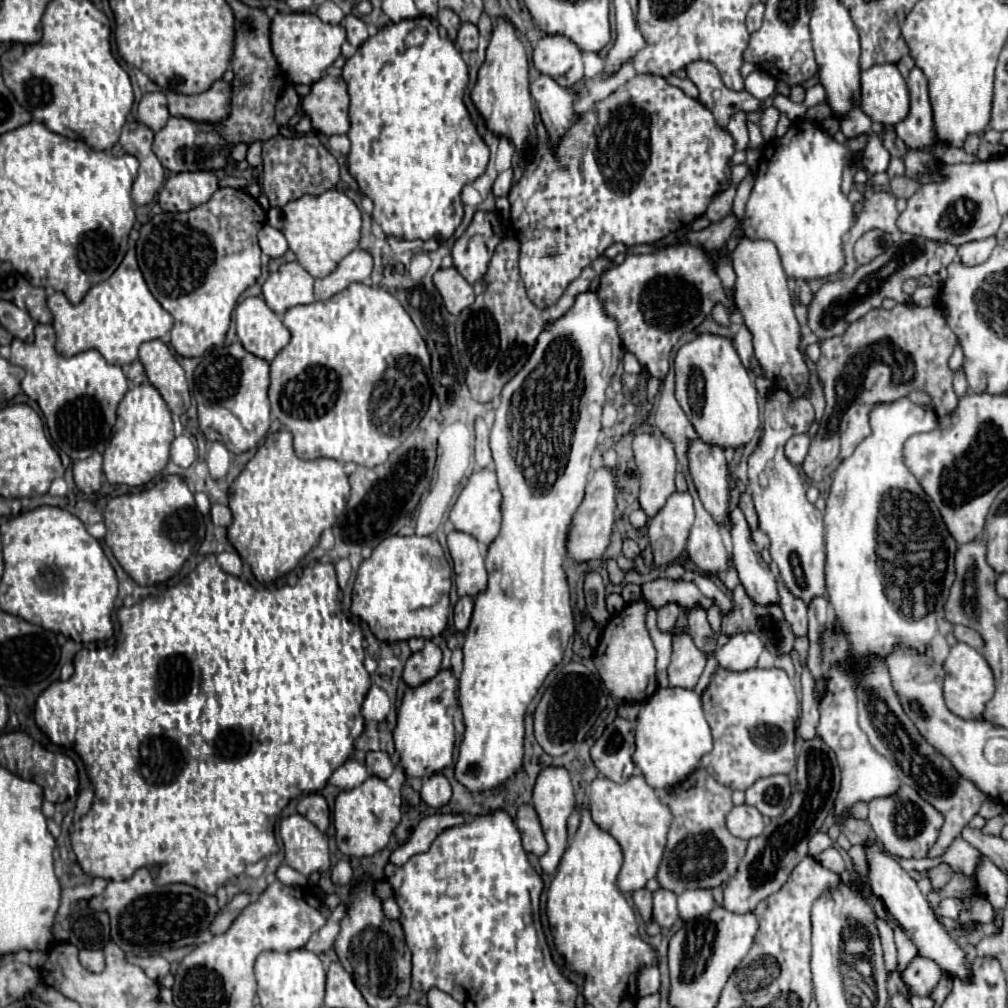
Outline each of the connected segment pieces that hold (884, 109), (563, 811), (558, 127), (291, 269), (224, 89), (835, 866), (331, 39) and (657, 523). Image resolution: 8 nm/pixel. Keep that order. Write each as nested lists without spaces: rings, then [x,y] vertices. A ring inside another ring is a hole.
[[[896,64],[872,66],[862,72],[860,106],[872,122],[894,126],[908,114],[908,88]]]
[[[546,768],[546,770],[542,770],[538,774],[538,780],[536,780],[536,786],[534,786],[532,804],[534,804],[536,812],[538,812],[538,818],[540,818],[546,842],[548,842],[546,854],[540,856],[540,866],[542,866],[544,872],[554,874],[556,868],[558,868],[558,864],[560,864],[560,860],[562,860],[562,854],[564,854],[564,850],[568,846],[566,820],[568,820],[568,816],[570,816],[570,812],[574,810],[574,804],[576,804],[570,774],[564,768]]]
[[[542,74],[530,82],[530,94],[536,100],[538,112],[550,132],[552,142],[556,142],[576,122],[570,88],[562,88],[550,76]]]
[[[288,262],[266,278],[262,292],[266,304],[278,316],[282,316],[288,308],[300,304],[312,304],[316,300],[312,284],[314,278],[298,262]]]
[[[216,80],[206,92],[202,94],[178,94],[178,92],[164,92],[168,98],[168,108],[172,116],[186,116],[192,120],[208,120],[220,122],[228,116],[228,96],[230,84],[224,80]]]
[[[828,848],[828,850],[822,852],[816,860],[822,862],[822,866],[826,866],[828,870],[832,870],[832,872],[836,872],[836,874],[842,874],[842,870],[846,870],[844,858],[842,858],[842,854],[840,854],[836,848]]]
[[[290,12],[290,14],[276,14],[272,18],[272,52],[280,62],[282,74],[292,84],[314,84],[322,78],[324,70],[332,66],[332,62],[340,56],[340,48],[346,42],[346,30],[342,26],[326,24],[316,14],[310,12]]]
[[[674,492],[666,500],[664,508],[648,524],[648,536],[656,566],[666,566],[684,552],[692,522],[692,496],[688,492]]]

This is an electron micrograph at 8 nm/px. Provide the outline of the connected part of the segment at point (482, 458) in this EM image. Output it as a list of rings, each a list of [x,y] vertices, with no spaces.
[[[482,418],[476,422],[476,466],[478,468],[488,468],[492,464],[490,448],[488,448],[488,428]]]

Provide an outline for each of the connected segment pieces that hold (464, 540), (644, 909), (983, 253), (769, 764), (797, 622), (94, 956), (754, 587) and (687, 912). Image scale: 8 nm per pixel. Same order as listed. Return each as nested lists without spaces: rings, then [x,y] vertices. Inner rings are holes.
[[[452,530],[448,534],[448,550],[454,562],[458,596],[474,598],[486,592],[486,568],[480,544],[472,536]]]
[[[640,888],[634,892],[634,904],[642,916],[644,922],[650,922],[650,916],[652,916],[652,892],[646,890],[646,888]]]
[[[986,238],[986,240],[978,240],[978,242],[966,242],[962,246],[958,246],[958,258],[962,260],[964,266],[978,266],[982,262],[988,260],[988,256],[992,254],[992,248],[998,244],[998,240]]]
[[[718,668],[702,694],[702,704],[712,728],[714,748],[702,758],[700,766],[720,784],[732,790],[746,790],[758,778],[788,774],[794,768],[798,696],[784,670],[750,668],[734,672]]]
[[[780,584],[780,608],[786,616],[786,620],[790,622],[790,628],[794,630],[796,638],[804,638],[808,634],[808,618],[806,618],[806,604],[792,596],[790,590],[784,588],[784,584]]]
[[[80,952],[80,962],[84,968],[88,968],[90,972],[102,972],[104,970],[104,956],[102,952]]]
[[[734,508],[730,512],[730,520],[730,534],[734,542],[732,562],[738,570],[746,594],[750,594],[750,598],[754,598],[754,602],[758,602],[760,606],[778,604],[778,574],[772,570],[770,564],[762,560],[760,550],[750,536],[748,522],[740,508]]]
[[[698,888],[698,890],[684,890],[678,896],[678,912],[682,920],[690,920],[702,914],[708,914],[714,908],[712,890]]]

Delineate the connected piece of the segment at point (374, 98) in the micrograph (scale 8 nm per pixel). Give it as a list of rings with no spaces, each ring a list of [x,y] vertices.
[[[426,16],[416,18],[416,20],[406,20],[406,22],[398,22],[398,24],[388,24],[384,28],[378,30],[376,36],[368,38],[352,58],[346,60],[344,68],[342,68],[342,78],[348,84],[348,94],[350,94],[350,130],[348,130],[348,138],[352,142],[350,154],[348,154],[348,170],[350,174],[356,178],[360,192],[364,196],[368,196],[374,202],[374,212],[372,212],[372,220],[382,228],[382,232],[386,236],[392,238],[402,238],[402,240],[438,240],[440,244],[446,242],[448,238],[452,238],[454,230],[460,226],[462,218],[464,218],[464,206],[460,200],[460,192],[466,184],[474,182],[480,174],[484,174],[486,166],[488,166],[488,158],[490,152],[486,148],[486,144],[482,142],[482,138],[478,136],[470,114],[464,106],[464,90],[468,86],[468,66],[462,60],[462,54],[454,48],[454,44],[448,38],[440,38],[438,28],[434,26],[434,22]]]

